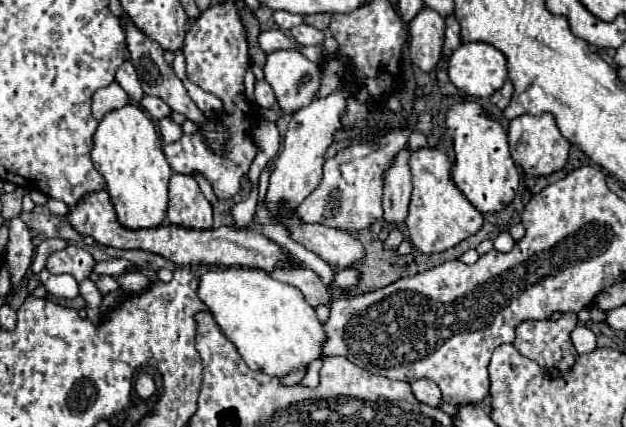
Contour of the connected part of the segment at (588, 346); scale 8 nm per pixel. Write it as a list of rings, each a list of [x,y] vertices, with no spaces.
[[[577,326],[571,332],[571,342],[573,342],[573,346],[575,346],[575,350],[579,354],[587,354],[587,352],[591,352],[591,350],[597,348],[595,334],[589,328],[585,328],[585,326]]]

